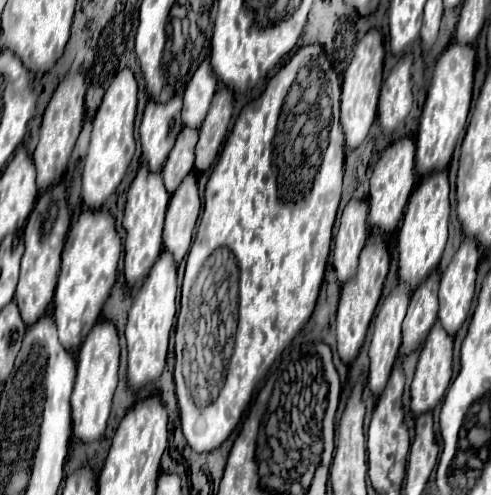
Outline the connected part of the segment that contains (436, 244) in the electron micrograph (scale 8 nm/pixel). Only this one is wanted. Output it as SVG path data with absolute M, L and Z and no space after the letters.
M433 174L433 178L423 178L415 188L413 198L409 198L409 206L399 228L399 278L413 292L421 282L429 278L431 272L437 270L447 236L449 236L449 178L447 174Z

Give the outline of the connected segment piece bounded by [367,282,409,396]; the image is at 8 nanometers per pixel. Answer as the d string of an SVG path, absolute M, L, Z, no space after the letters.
M397 286L385 302L379 306L373 320L373 338L369 348L370 368L369 382L373 396L379 396L389 380L393 370L399 346L401 346L401 322L405 318L409 306L409 294L405 294L405 286Z

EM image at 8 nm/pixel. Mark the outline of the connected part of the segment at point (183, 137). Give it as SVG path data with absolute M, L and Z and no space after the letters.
M183 128L177 136L177 146L173 146L173 154L169 154L169 162L165 162L165 170L161 172L169 194L173 194L183 182L183 178L193 172L197 138L199 132L193 128Z

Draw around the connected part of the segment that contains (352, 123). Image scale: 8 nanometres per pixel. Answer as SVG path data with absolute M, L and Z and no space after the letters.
M369 30L363 40L357 44L353 52L353 60L345 72L343 80L343 94L341 94L341 126L345 132L345 146L357 148L363 144L363 140L369 134L371 124L377 116L377 100L381 90L381 78L383 78L383 36L379 30Z

